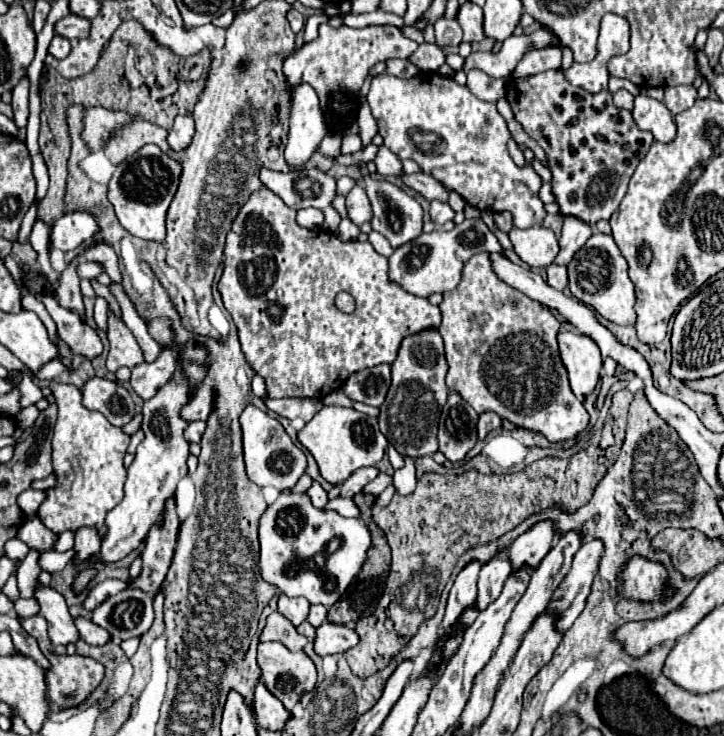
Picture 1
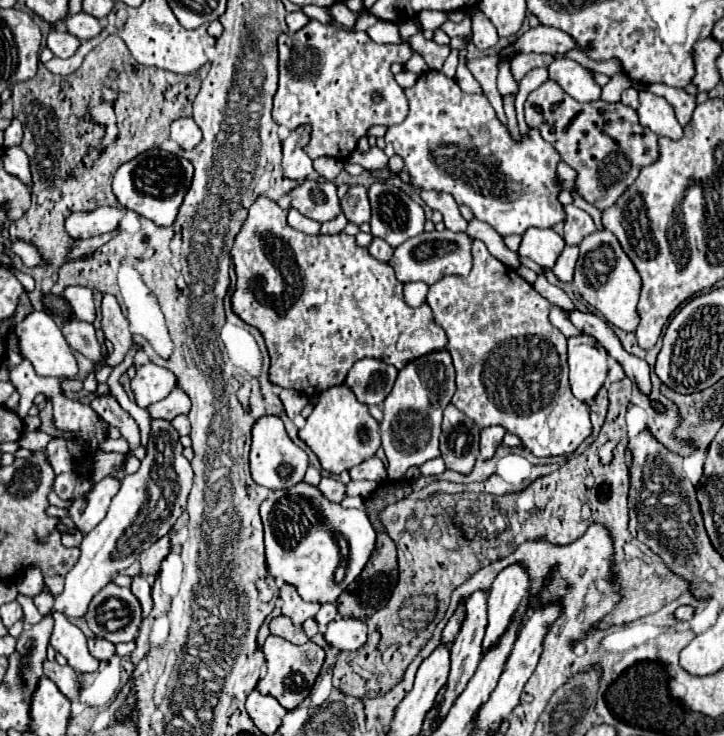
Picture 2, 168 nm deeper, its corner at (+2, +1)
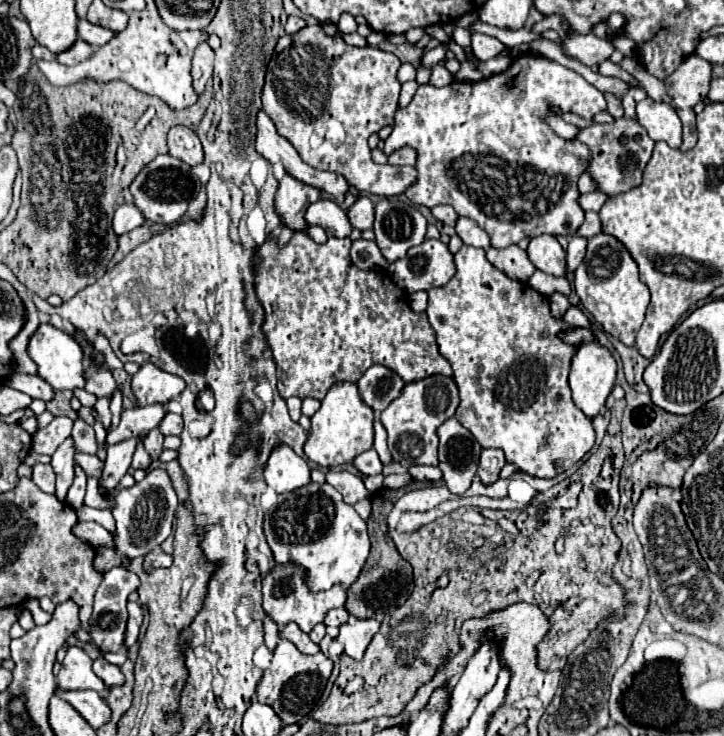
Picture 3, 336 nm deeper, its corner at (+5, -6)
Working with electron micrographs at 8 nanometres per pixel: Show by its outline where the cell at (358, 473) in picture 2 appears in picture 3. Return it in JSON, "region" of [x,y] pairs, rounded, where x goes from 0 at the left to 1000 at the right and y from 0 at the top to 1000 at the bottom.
{"region":[[[508,610],[508,613],[500,613],[497,618],[492,618],[489,632],[500,645],[522,645],[522,643],[528,643],[528,629],[525,629],[522,615],[517,610]]]}

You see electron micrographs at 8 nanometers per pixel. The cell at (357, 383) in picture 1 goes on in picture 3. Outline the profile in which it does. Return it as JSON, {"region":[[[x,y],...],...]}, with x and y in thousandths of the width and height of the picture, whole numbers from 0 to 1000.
{"region":[[[514,496],[494,518],[500,542],[519,561],[530,558],[547,539],[552,539],[558,523],[561,520],[555,518],[555,512],[530,496]]]}

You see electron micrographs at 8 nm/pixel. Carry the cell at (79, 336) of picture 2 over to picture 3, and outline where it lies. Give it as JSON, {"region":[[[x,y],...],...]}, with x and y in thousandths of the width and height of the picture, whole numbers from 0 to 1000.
{"region":[[[127,493],[130,499],[122,499],[119,501],[119,531],[122,534],[130,534],[133,539],[146,539],[152,542],[160,531],[160,518],[152,507],[149,499],[144,499],[141,493]]]}

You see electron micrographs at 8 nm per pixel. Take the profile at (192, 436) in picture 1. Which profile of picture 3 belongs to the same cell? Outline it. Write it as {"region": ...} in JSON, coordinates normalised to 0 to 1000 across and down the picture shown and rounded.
{"region":[[[232,558],[227,564],[227,569],[221,572],[218,583],[221,583],[224,591],[249,591],[249,586],[251,586],[251,564]]]}

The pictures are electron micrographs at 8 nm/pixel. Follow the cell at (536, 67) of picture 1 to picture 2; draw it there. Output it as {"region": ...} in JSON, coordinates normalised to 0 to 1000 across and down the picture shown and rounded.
{"region":[[[714,73],[706,82],[706,101],[711,106],[711,111],[717,114],[728,98],[733,98],[736,92],[758,92],[761,84],[767,82],[767,76],[753,76],[753,73]]]}

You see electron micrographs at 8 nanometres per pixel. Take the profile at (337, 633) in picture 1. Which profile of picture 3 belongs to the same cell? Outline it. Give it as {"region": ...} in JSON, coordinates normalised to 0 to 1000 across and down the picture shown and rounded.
{"region":[[[483,838],[483,844],[470,852],[470,863],[464,868],[475,876],[475,887],[478,890],[483,890],[489,895],[500,895],[508,874],[522,860],[522,855],[525,855],[525,844],[522,841],[492,841],[492,838]]]}

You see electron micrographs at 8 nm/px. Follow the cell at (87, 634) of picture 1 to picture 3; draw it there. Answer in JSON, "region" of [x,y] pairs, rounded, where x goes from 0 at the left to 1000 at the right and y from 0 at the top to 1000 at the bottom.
{"region":[[[138,893],[135,898],[130,898],[130,914],[133,914],[149,933],[171,931],[171,917],[169,917],[166,906],[146,901],[141,893]]]}

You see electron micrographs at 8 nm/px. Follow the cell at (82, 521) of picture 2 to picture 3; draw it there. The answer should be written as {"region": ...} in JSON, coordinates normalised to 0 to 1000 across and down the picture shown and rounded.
{"region":[[[191,591],[191,594],[182,594],[177,599],[169,599],[169,602],[149,607],[149,621],[144,629],[144,643],[141,643],[144,662],[157,667],[160,656],[174,645],[180,626],[182,626],[182,618],[188,613],[188,605],[193,599],[199,599],[199,591]]]}

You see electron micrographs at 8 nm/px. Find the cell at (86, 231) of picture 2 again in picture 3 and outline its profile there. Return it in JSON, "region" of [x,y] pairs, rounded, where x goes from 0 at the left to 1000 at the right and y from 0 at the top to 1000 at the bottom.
{"region":[[[171,276],[160,284],[155,308],[157,308],[160,319],[169,319],[169,317],[177,317],[177,314],[199,306],[199,303],[202,303],[202,295],[196,292],[196,287],[185,276]]]}

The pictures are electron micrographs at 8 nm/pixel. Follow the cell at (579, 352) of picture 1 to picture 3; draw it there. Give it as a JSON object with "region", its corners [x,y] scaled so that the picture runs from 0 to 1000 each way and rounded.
{"region":[[[807,466],[798,471],[793,488],[790,488],[790,501],[787,501],[787,529],[790,529],[790,545],[796,553],[809,564],[809,567],[823,567],[831,553],[837,550],[837,542],[851,520],[851,490],[845,480],[831,471],[829,466]]]}

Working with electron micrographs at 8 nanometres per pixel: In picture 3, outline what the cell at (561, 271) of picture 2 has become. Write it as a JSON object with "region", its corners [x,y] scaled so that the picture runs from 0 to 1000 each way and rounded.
{"region":[[[798,319],[790,322],[790,327],[785,333],[785,341],[782,341],[785,368],[793,368],[804,357],[804,352],[809,346],[809,333],[812,333],[812,325],[809,322],[798,322]]]}

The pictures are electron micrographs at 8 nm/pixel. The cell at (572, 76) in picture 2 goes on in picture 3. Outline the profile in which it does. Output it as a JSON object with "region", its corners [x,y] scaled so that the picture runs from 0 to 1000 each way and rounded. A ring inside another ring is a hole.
{"region":[[[721,72],[715,77],[707,80],[704,91],[688,102],[680,102],[674,107],[663,107],[663,110],[624,110],[616,118],[597,118],[597,115],[580,115],[572,135],[566,137],[564,145],[547,151],[544,156],[544,178],[539,181],[539,186],[530,192],[530,208],[539,211],[544,202],[552,202],[558,197],[566,197],[577,205],[577,221],[575,221],[575,232],[577,232],[577,249],[572,254],[566,254],[561,260],[561,268],[572,276],[572,279],[586,279],[591,284],[602,281],[602,279],[624,279],[627,287],[638,295],[646,295],[652,300],[657,300],[680,325],[680,333],[685,338],[696,338],[702,333],[713,333],[715,327],[721,327],[724,322],[740,322],[740,319],[793,319],[798,314],[798,308],[807,303],[807,284],[798,276],[801,260],[798,260],[798,243],[801,238],[809,232],[809,224],[815,219],[815,202],[812,197],[801,194],[801,192],[785,192],[776,189],[773,183],[768,183],[760,170],[754,167],[754,159],[768,156],[773,159],[776,154],[793,154],[804,162],[818,162],[823,154],[837,148],[837,135],[831,129],[831,124],[826,124],[823,118],[815,118],[815,113],[809,113],[809,107],[804,107],[804,102],[776,91],[773,86],[751,77],[751,75],[740,75],[740,72]],[[762,148],[771,148],[771,154],[762,154]]]}

